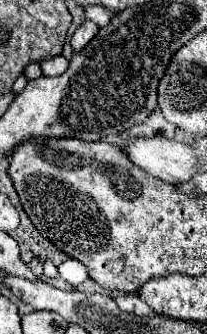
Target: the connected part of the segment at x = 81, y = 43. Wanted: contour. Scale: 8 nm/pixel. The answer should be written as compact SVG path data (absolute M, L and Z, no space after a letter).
M86 20L82 26L78 26L78 30L72 34L72 38L70 38L70 44L72 44L72 50L74 52L80 52L94 36L96 36L96 32L98 32L100 28L94 24L94 22L90 22L90 20Z

